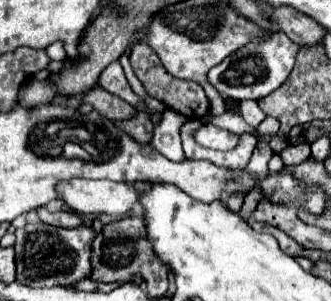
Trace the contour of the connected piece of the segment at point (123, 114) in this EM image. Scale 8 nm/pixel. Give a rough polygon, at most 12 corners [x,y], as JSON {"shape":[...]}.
{"shape":[[102,87],[84,95],[100,115],[112,121],[126,121],[136,109],[110,95]]}

